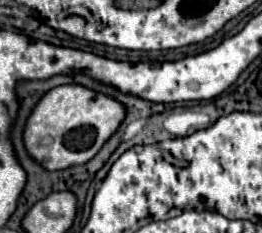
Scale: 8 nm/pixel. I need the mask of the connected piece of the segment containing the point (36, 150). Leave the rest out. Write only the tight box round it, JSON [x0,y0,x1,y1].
[23,85,123,171]

